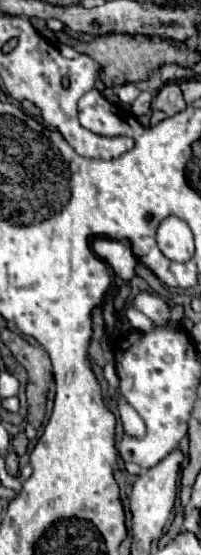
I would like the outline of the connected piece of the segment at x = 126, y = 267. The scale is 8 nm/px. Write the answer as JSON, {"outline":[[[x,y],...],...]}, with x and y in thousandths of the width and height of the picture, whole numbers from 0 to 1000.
{"outline":[[[483,429],[463,436],[463,450],[493,465],[512,465],[552,483],[562,490],[612,501],[612,505],[652,505],[672,497],[672,479],[682,479],[682,468],[652,454],[652,447],[612,436],[582,436],[582,432],[532,432],[532,429]]]}

